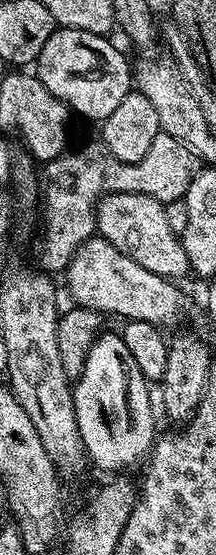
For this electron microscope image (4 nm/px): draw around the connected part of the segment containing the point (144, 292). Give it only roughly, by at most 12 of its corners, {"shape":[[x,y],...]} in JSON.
{"shape":[[94,236],[67,264],[76,306],[147,327],[179,325],[187,301]]}

